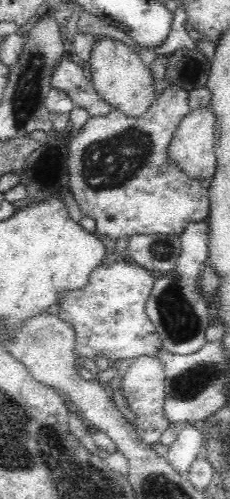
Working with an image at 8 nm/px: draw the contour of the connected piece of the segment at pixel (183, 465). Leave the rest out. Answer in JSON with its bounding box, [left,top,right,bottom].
[167,423,203,479]

